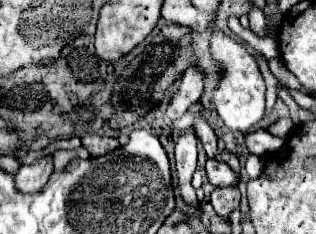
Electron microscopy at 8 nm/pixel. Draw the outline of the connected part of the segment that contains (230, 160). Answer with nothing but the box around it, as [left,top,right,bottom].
[194,115,240,173]

